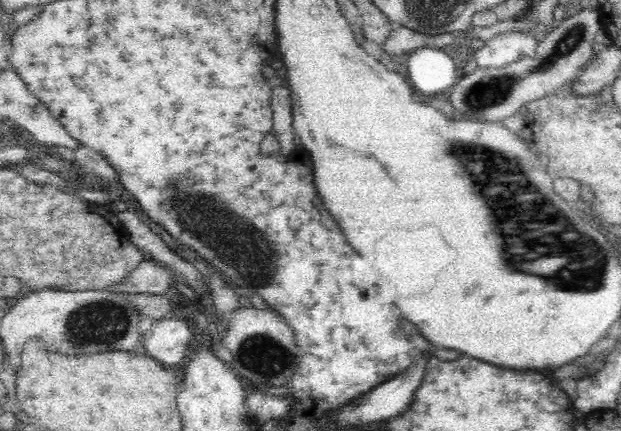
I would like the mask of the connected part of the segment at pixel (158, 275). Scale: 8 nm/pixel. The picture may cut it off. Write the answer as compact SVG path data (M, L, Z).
M154 260L142 261L131 275L121 283L106 287L108 292L124 292L125 294L158 294L166 295L166 290L174 286L175 275L166 266L157 266Z

